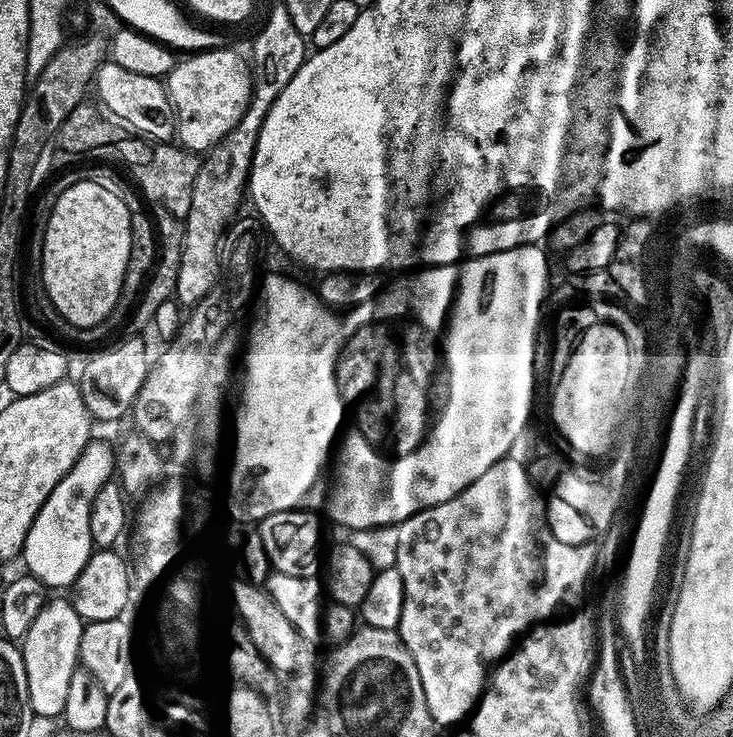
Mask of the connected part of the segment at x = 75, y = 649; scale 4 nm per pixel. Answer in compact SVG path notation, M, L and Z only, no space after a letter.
M49 599L42 606L42 610L38 610L38 616L26 630L22 651L28 687L28 704L32 708L33 717L63 717L66 689L70 686L70 674L78 670L80 638L84 625L85 621L81 620L80 615L67 599Z

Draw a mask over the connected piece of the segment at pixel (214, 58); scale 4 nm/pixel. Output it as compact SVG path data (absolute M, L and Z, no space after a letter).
M231 46L188 54L166 77L168 100L172 103L174 136L179 147L190 152L209 152L240 120L252 94L250 64Z

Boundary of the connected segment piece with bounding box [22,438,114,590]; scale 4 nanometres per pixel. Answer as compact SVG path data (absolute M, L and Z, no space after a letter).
M99 438L93 439L84 448L84 453L74 462L74 466L54 486L54 490L42 502L42 510L34 518L26 534L22 549L22 561L27 575L38 578L45 589L71 589L72 584L82 574L82 566L92 557L94 545L90 534L90 506L102 485L109 483L114 476L114 452Z

